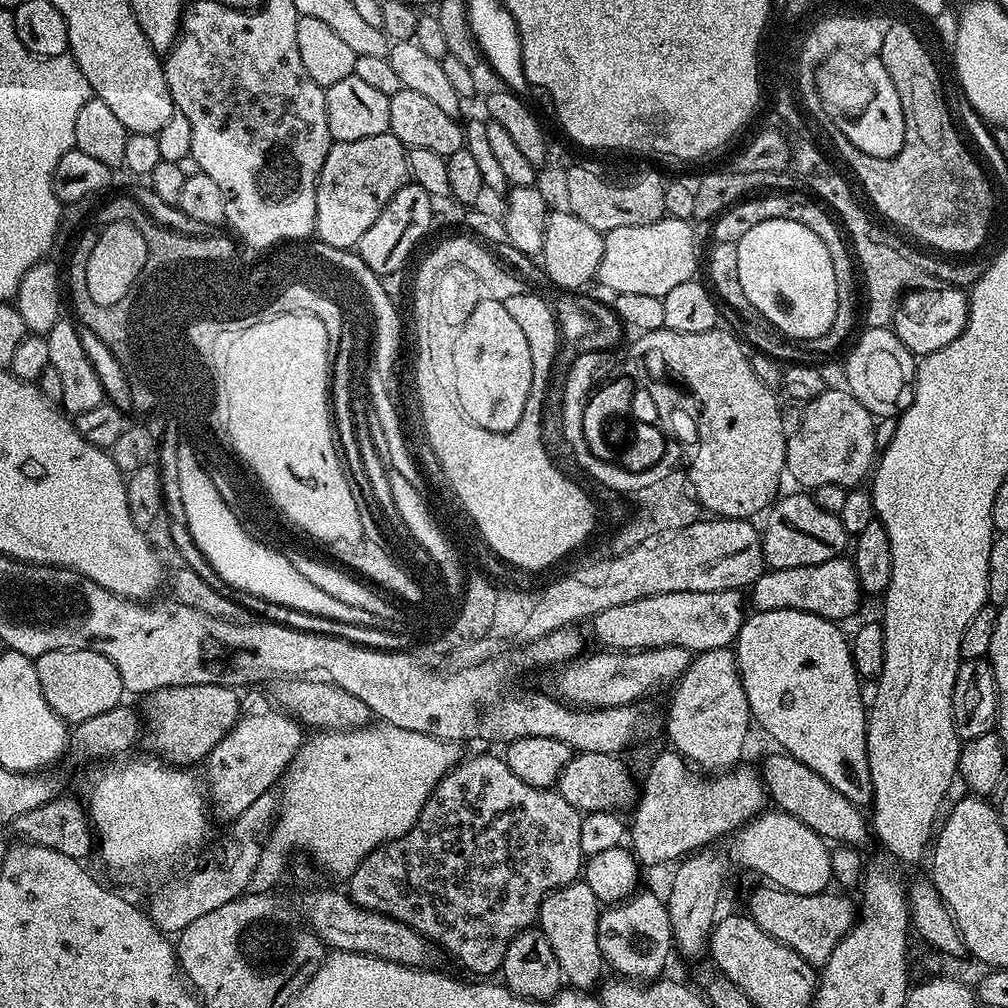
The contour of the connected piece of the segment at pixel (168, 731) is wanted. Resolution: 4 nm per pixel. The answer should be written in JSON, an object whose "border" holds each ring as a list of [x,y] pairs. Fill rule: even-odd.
{"border":[[[227,683],[223,684],[203,684],[202,686],[170,686],[169,688],[159,688],[153,692],[147,693],[143,697],[144,700],[144,712],[142,708],[142,740],[143,743],[148,743],[148,748],[153,757],[159,758],[169,764],[175,764],[177,766],[196,766],[199,762],[207,761],[210,750],[214,750],[214,746],[226,738],[228,731],[236,724],[236,720],[240,716],[240,696],[238,695],[235,687],[229,686]]]}

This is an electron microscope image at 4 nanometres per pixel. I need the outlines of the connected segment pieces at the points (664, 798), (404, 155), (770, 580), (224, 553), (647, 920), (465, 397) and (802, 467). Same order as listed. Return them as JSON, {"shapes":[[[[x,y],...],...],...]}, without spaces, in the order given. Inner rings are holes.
{"shapes":[[[[667,751],[653,758],[631,809],[630,851],[644,866],[664,864],[667,860],[679,862],[685,856],[707,849],[722,836],[735,834],[766,808],[764,781],[755,767],[737,766],[719,774],[705,774],[679,752]]],[[[392,132],[358,138],[358,142],[335,141],[316,183],[315,239],[332,247],[355,249],[362,234],[374,226],[374,218],[409,180],[408,149]]],[[[844,556],[822,562],[818,566],[790,566],[790,570],[768,568],[751,584],[751,592],[750,604],[755,611],[769,612],[789,608],[802,610],[806,614],[818,614],[833,622],[844,622],[847,616],[854,615],[862,599],[856,568],[851,559]]],[[[197,449],[191,452],[177,452],[178,454],[178,483],[182,490],[182,503],[186,510],[186,523],[194,542],[202,554],[209,560],[209,564],[235,589],[256,595],[260,599],[280,604],[294,611],[305,612],[306,615],[321,616],[338,623],[352,623],[354,626],[387,629],[389,617],[370,614],[370,610],[361,610],[359,606],[346,606],[346,602],[338,602],[338,598],[326,594],[326,590],[314,586],[303,574],[294,570],[291,559],[283,556],[271,544],[263,544],[254,539],[234,518],[230,506],[214,490],[214,482],[210,482],[210,474],[206,474],[201,457]]],[[[637,890],[632,895],[615,904],[607,905],[598,918],[598,950],[603,956],[603,963],[613,968],[615,975],[637,982],[651,982],[661,975],[668,964],[668,955],[674,952],[672,927],[667,903],[652,892]]],[[[485,298],[476,304],[476,316],[472,316],[467,326],[460,328],[460,340],[456,344],[456,376],[460,379],[460,393],[455,396],[455,403],[460,404],[462,409],[466,410],[467,417],[470,422],[478,425],[479,428],[485,428],[491,432],[512,432],[514,426],[518,426],[518,422],[524,413],[526,406],[526,398],[530,398],[530,382],[532,381],[532,355],[530,354],[530,342],[526,342],[526,334],[522,330],[522,326],[518,326],[513,318],[510,318],[509,311],[506,310],[504,302]]],[[[825,387],[822,394],[807,401],[796,433],[788,436],[784,467],[787,475],[801,484],[797,484],[801,489],[815,490],[818,486],[836,484],[851,490],[865,483],[878,459],[877,421],[858,398],[840,388]]]]}

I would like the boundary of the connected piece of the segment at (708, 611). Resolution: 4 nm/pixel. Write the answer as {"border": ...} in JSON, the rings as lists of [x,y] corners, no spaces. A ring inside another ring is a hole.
{"border":[[[739,591],[734,592],[675,592],[674,594],[658,594],[657,596],[647,596],[638,602],[630,602],[622,606],[610,606],[606,610],[602,610],[597,616],[591,617],[590,625],[592,624],[592,632],[596,635],[597,645],[603,646],[608,650],[639,650],[642,648],[665,648],[666,646],[678,645],[684,648],[690,654],[697,652],[705,652],[706,650],[718,650],[719,648],[726,648],[736,643],[736,636],[742,630],[744,621],[746,619],[746,611],[744,612],[744,604],[746,608],[746,600],[744,600]]]}

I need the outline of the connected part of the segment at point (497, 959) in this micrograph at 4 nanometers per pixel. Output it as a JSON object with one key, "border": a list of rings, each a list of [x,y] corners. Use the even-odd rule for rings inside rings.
{"border":[[[499,755],[496,756],[472,756],[461,759],[456,767],[450,769],[438,782],[438,786],[430,794],[426,806],[422,806],[422,814],[418,814],[418,822],[406,834],[402,834],[393,840],[387,840],[379,844],[371,854],[364,859],[354,870],[352,876],[347,877],[346,891],[350,899],[363,908],[369,908],[375,912],[386,914],[390,918],[400,920],[406,926],[412,927],[431,942],[437,949],[445,948],[458,963],[472,972],[477,972],[477,977],[488,978],[491,972],[499,973],[504,966],[504,955],[511,940],[522,931],[531,929],[537,923],[540,915],[540,903],[545,896],[551,894],[556,888],[564,884],[571,884],[581,875],[582,865],[586,857],[580,845],[580,822],[582,813],[566,798],[562,798],[559,791],[552,788],[535,788],[526,786],[518,774],[510,770],[510,766]]]}

